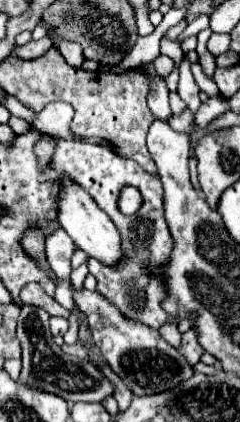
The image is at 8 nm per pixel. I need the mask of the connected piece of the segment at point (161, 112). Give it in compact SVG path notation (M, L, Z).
M141 63L139 69L151 79L149 81L149 97L147 97L149 109L153 111L153 115L157 119L167 121L171 115L171 109L169 109L169 89L165 85L165 79L157 75L153 63Z

